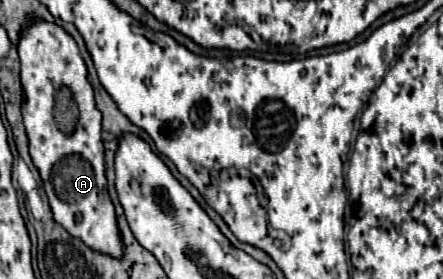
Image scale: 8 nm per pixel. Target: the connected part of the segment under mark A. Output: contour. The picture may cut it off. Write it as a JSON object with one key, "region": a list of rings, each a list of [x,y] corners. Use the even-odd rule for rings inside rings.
{"region":[[[33,19],[19,31],[17,53],[21,59],[20,80],[24,100],[21,113],[29,142],[29,154],[43,179],[55,221],[61,223],[71,235],[83,239],[91,249],[121,257],[123,247],[115,209],[107,195],[101,113],[95,107],[93,87],[87,79],[87,67],[75,39],[61,25]],[[61,85],[71,87],[79,107],[79,125],[73,129],[73,133],[63,133],[53,119],[55,91]]]}

